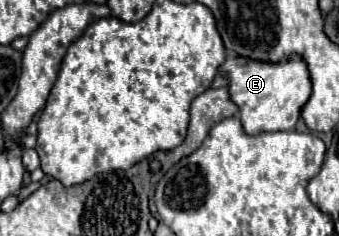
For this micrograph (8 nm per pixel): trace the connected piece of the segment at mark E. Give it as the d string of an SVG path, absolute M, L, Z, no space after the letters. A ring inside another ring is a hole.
M290 54L278 64L250 60L244 56L228 56L226 62L220 66L220 72L224 72L230 78L228 92L232 102L240 108L240 120L248 134L294 130L296 122L302 116L306 100L310 100L310 72L306 62L298 54Z

